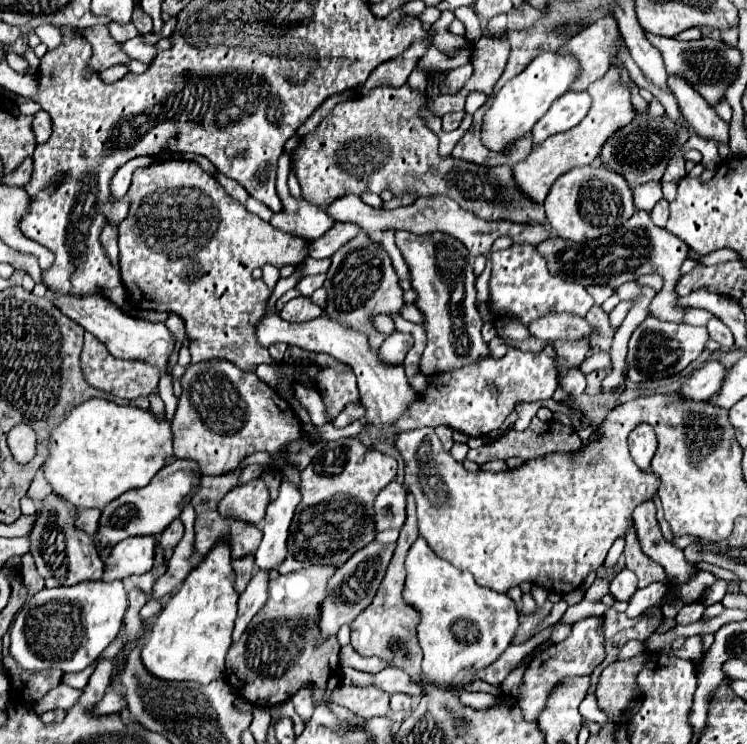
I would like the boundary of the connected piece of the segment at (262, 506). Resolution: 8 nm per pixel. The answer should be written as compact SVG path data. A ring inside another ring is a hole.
M258 478L254 482L248 482L246 486L230 490L218 502L218 512L222 514L222 518L234 518L246 524L258 524L264 518L266 506L268 506L268 488Z

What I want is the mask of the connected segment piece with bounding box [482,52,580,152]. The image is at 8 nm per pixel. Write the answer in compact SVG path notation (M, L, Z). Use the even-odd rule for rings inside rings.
M558 52L538 54L522 74L506 82L502 90L494 96L492 106L484 114L482 144L492 152L502 152L512 142L524 138L532 130L532 126L548 112L552 102L560 98L578 76L580 76L580 66L576 58L560 56Z

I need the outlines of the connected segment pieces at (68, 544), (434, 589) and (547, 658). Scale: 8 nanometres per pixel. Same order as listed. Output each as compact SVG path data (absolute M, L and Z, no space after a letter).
M50 494L44 502L40 502L40 516L30 532L30 554L36 560L38 574L44 578L46 588L54 586L74 586L86 580L100 580L104 572L104 564L98 556L98 550L92 538L86 532L80 532L74 526L74 508L56 494Z
M418 538L406 556L404 600L420 614L418 642L422 648L422 672L444 686L470 684L476 670L490 666L512 642L518 628L516 604L510 596L482 588L470 572L454 568L438 558L424 538Z
M588 616L584 620L578 620L576 624L572 624L572 632L566 640L552 644L548 648L542 650L542 654L538 654L530 666L524 672L522 684L518 688L520 694L520 708L526 716L526 720L536 720L538 714L542 712L546 698L552 690L552 686L556 686L560 682L560 678L566 676L584 676L584 674L592 674L596 666L602 664L604 660L604 620L602 616Z

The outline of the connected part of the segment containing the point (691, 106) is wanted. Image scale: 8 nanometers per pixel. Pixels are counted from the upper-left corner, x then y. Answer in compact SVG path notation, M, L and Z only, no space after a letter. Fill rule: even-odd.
M668 76L666 80L670 92L678 98L682 118L694 128L702 138L712 138L716 142L728 142L730 124L722 122L712 106L680 76Z

